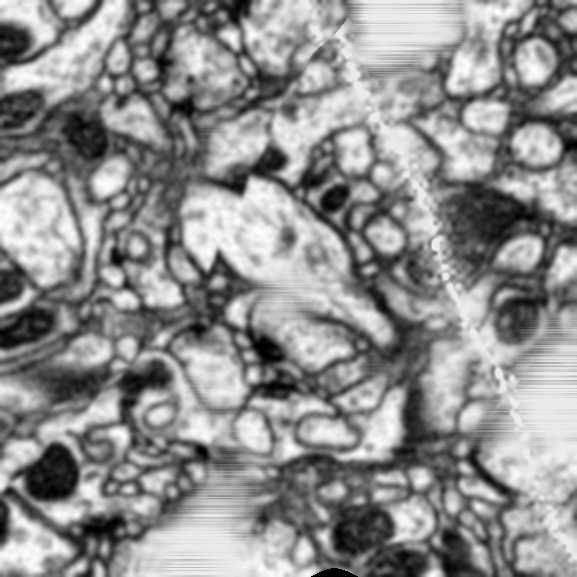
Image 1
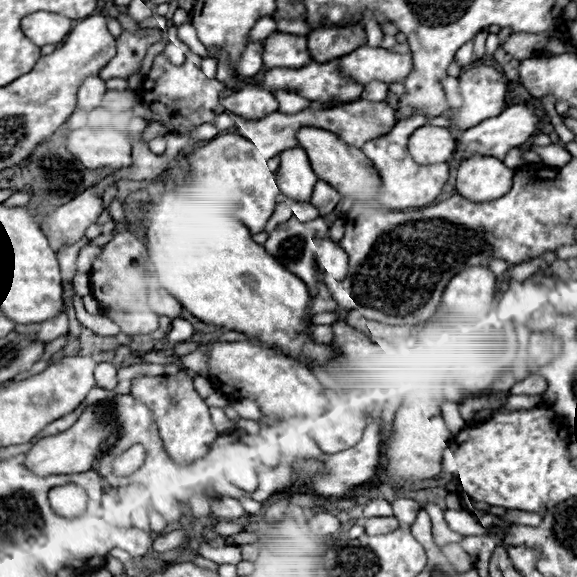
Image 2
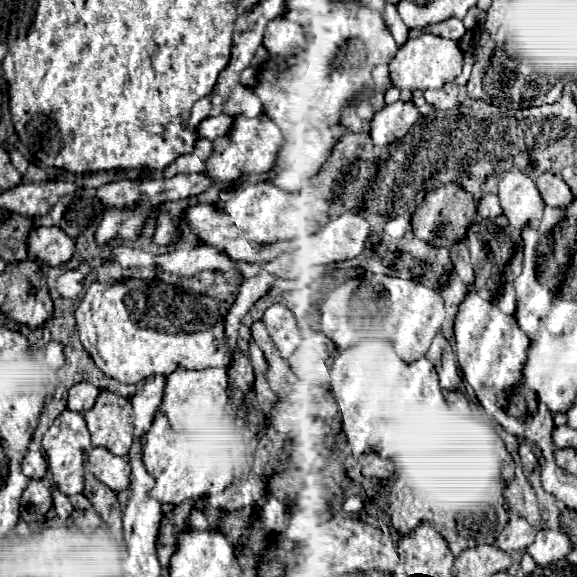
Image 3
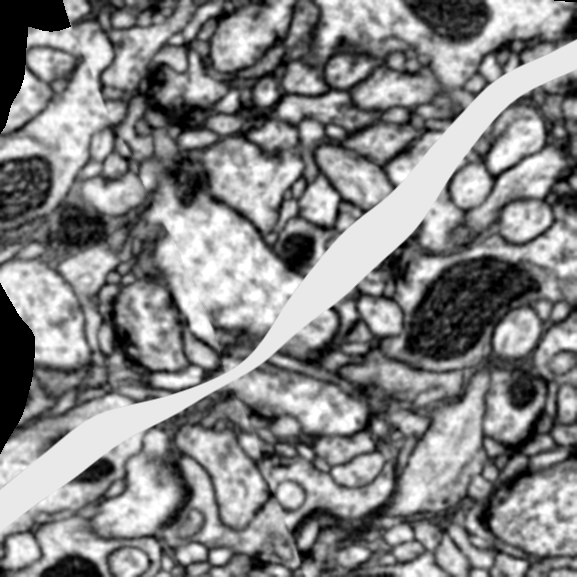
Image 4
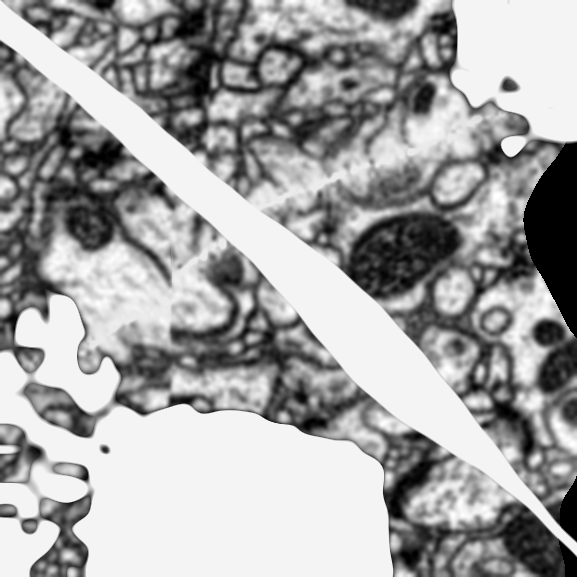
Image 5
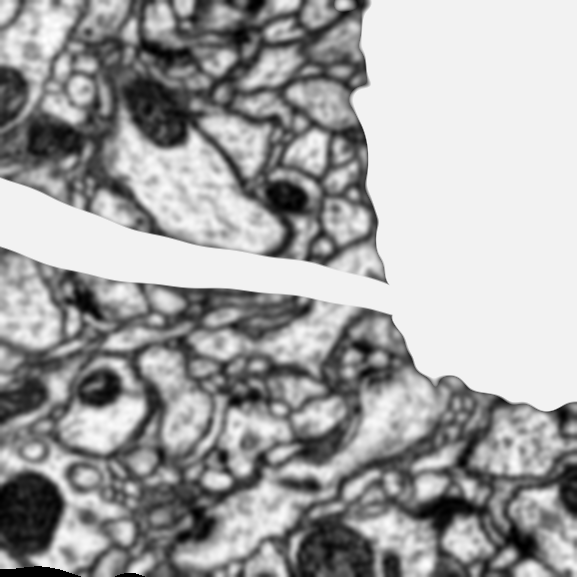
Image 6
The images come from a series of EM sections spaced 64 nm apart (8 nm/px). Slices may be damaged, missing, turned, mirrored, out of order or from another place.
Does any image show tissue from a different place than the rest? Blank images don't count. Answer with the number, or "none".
3

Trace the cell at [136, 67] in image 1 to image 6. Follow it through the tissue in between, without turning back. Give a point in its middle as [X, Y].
[85, 64]

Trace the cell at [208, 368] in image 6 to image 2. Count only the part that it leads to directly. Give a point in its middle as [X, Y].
[205, 387]

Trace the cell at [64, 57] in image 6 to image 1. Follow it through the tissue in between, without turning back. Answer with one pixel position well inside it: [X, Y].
[119, 61]

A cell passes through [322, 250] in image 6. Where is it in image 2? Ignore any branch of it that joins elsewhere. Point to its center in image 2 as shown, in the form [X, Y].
[323, 303]

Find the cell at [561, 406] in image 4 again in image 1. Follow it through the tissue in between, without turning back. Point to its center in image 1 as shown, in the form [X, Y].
[576, 324]

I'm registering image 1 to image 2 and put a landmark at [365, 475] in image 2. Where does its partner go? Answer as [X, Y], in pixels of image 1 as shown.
[380, 439]

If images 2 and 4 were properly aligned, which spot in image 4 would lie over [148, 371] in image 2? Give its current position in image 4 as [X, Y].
[193, 427]

